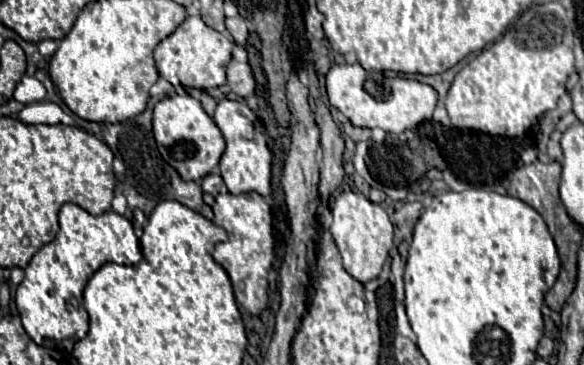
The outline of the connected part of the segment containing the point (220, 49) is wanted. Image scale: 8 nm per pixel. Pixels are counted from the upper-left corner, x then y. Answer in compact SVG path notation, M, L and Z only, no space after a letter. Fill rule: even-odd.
M188 16L168 38L156 48L156 66L159 75L170 82L179 95L188 88L208 90L226 84L226 66L232 58L232 38L206 26L200 16Z

